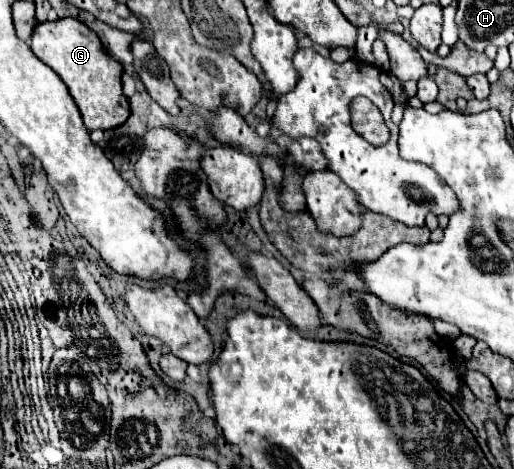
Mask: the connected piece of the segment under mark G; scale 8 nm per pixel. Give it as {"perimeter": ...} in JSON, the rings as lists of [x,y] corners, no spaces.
{"perimeter":[[[63,18],[55,22],[37,24],[29,40],[29,46],[33,54],[41,58],[41,62],[45,62],[49,68],[53,68],[59,74],[59,78],[65,82],[69,94],[73,96],[83,116],[83,124],[89,132],[111,130],[129,118],[129,104],[121,92],[123,68],[117,60],[113,60],[105,52],[95,32],[91,32],[83,22],[73,18]]]}

